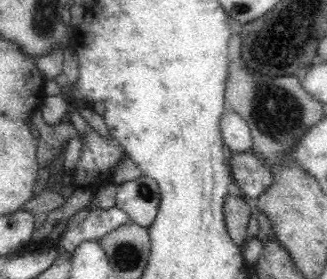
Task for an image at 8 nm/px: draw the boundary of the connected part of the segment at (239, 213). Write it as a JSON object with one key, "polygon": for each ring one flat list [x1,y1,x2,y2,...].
{"polygon":[[232,191,226,196,223,206,226,230,237,244,243,245,247,239,246,229,250,213,250,205,246,203,246,198,243,200]]}

